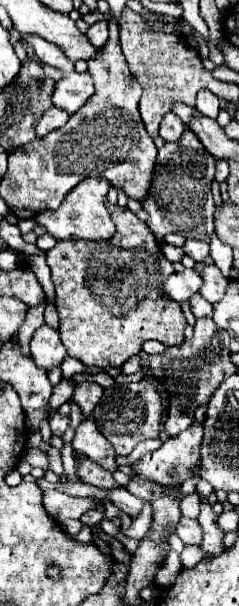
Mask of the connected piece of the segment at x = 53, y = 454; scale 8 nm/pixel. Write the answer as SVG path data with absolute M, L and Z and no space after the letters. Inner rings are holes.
M50 447L46 454L49 460L49 469L61 477L64 469L60 451L57 448Z

